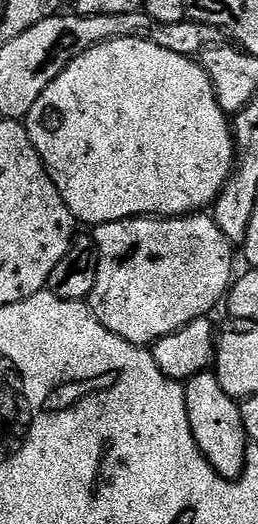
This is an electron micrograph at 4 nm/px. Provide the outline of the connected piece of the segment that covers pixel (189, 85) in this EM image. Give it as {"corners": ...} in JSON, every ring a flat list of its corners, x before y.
{"corners":[[117,37,111,41,100,43,86,53,79,53,55,76,46,86,45,91,36,99,32,111,24,119,26,134,32,139,42,162,46,164,52,183,60,191,64,203,70,209,75,222,82,221,87,227,103,225,109,221,123,221,126,217,153,215,163,219,168,217,184,217,197,214,205,207,213,206,219,193,226,185,226,180,236,164,234,134,227,114,223,113,214,97,214,88,201,64,193,57,176,55,176,51,164,51,164,47,156,47,156,43,145,41,139,37]]}

